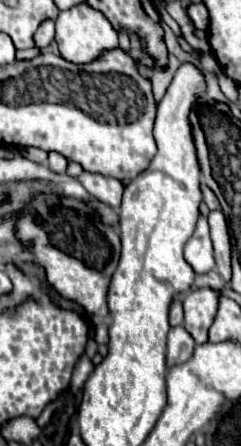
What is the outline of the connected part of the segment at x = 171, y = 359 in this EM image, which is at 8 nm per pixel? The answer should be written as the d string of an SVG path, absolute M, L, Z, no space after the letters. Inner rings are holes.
M184 325L170 327L170 331L168 331L166 363L172 367L172 365L178 365L178 363L188 361L192 357L194 347L196 347L196 343L194 343L192 335L184 329Z

